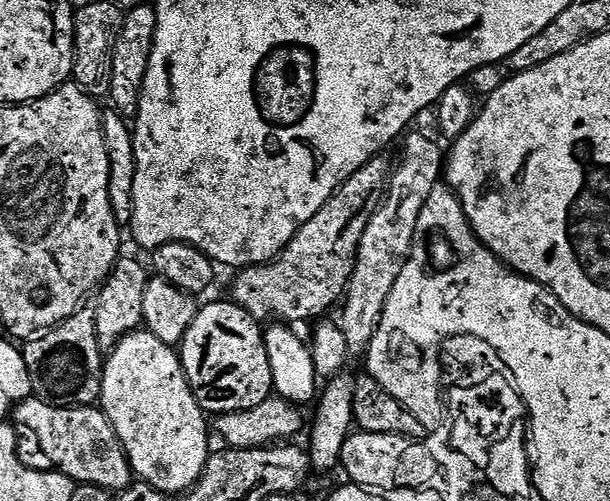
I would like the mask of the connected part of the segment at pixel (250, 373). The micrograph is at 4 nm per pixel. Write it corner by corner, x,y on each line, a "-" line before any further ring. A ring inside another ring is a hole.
234,302
208,303
205,307
203,304
196,312
194,325
186,329
178,354
198,405
209,416
254,409
254,405
262,405
262,401
273,398
264,331
253,315

